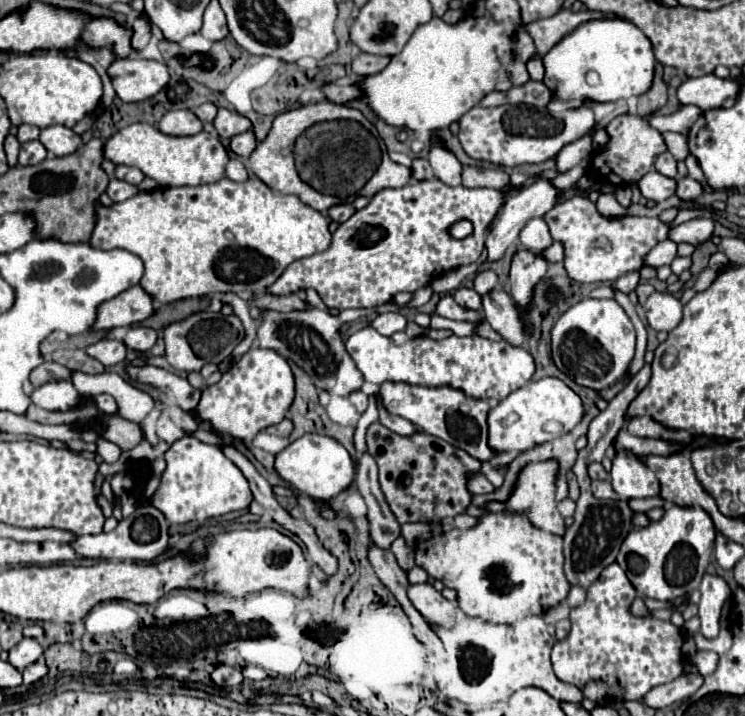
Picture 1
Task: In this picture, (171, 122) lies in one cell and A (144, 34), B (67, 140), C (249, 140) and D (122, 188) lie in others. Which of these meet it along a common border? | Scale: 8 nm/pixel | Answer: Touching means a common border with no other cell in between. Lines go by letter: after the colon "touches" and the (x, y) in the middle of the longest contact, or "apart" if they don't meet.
A: apart
B: apart
C: apart
D: apart

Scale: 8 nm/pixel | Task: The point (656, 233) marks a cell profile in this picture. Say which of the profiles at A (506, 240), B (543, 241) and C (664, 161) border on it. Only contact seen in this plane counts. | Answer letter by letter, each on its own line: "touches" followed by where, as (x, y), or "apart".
A: touches (549, 209)
B: touches (548, 229)
C: apart

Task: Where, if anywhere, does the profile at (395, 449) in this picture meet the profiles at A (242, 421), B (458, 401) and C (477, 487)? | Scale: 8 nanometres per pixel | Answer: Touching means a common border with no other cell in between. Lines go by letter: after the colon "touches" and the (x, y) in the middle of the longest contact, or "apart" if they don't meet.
A: apart
B: touches (450, 444)
C: touches (468, 482)

